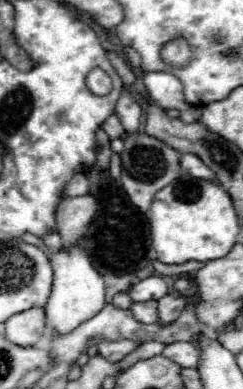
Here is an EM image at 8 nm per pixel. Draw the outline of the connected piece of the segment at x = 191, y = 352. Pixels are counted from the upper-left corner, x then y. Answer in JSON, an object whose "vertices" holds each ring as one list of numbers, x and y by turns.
{"vertices":[[173,342,163,350,165,358,171,358,175,364,183,368,195,368,199,362,199,350,193,342]]}

